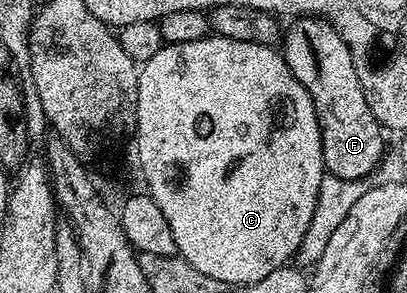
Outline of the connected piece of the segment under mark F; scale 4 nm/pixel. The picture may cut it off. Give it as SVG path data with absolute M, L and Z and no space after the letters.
M297 17L283 31L283 54L291 73L303 89L311 97L315 105L315 113L321 130L323 145L323 161L326 172L344 179L368 180L368 175L381 163L385 155L385 135L381 122L371 113L371 105L367 105L367 97L363 97L363 85L359 85L359 73L355 73L355 65L351 61L351 49L343 41L330 23L320 17Z

